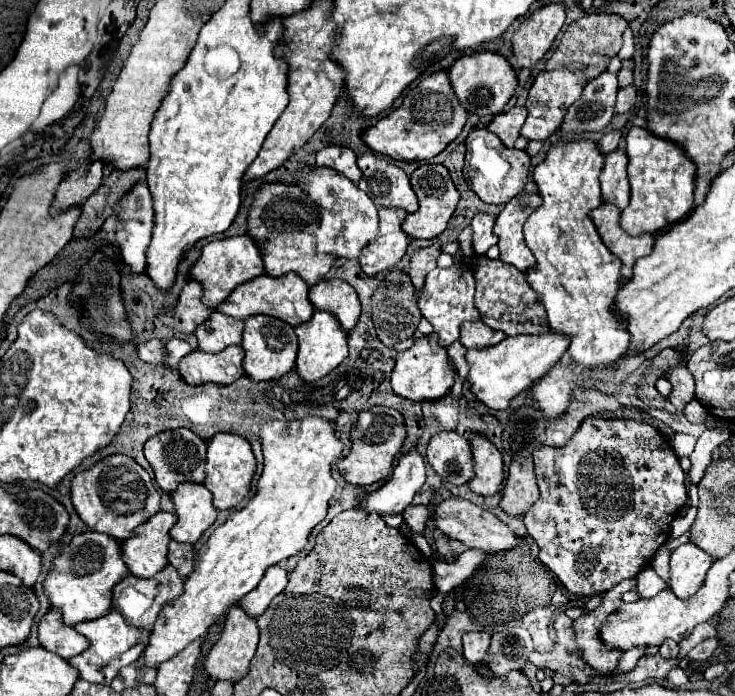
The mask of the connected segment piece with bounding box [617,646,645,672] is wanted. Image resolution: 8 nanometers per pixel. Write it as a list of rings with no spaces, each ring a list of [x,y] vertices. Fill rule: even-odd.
[[[637,646],[633,650],[627,650],[623,654],[623,658],[621,658],[621,666],[617,668],[617,672],[629,672],[629,670],[633,670],[635,664],[637,664],[637,660],[643,656],[643,652],[645,652],[645,648],[637,648]]]

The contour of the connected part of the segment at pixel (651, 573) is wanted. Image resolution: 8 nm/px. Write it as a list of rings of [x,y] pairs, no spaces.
[[[645,568],[639,576],[637,576],[637,592],[641,596],[655,596],[657,592],[665,590],[665,580],[659,578],[659,574],[653,568]]]

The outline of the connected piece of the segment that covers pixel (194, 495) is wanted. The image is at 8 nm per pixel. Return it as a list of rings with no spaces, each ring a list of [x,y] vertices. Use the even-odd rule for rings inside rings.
[[[185,482],[173,492],[173,504],[175,504],[175,514],[177,514],[177,524],[169,532],[173,540],[185,542],[185,544],[195,544],[201,538],[201,534],[217,518],[217,510],[215,510],[211,498],[213,498],[213,494],[209,494],[209,490],[203,484],[195,484],[195,482]]]

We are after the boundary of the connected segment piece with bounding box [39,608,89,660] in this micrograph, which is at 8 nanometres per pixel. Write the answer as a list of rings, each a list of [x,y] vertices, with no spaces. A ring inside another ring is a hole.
[[[53,608],[39,622],[39,644],[65,660],[81,654],[89,646],[87,638],[77,634],[75,628],[67,626],[61,618],[61,612]]]

